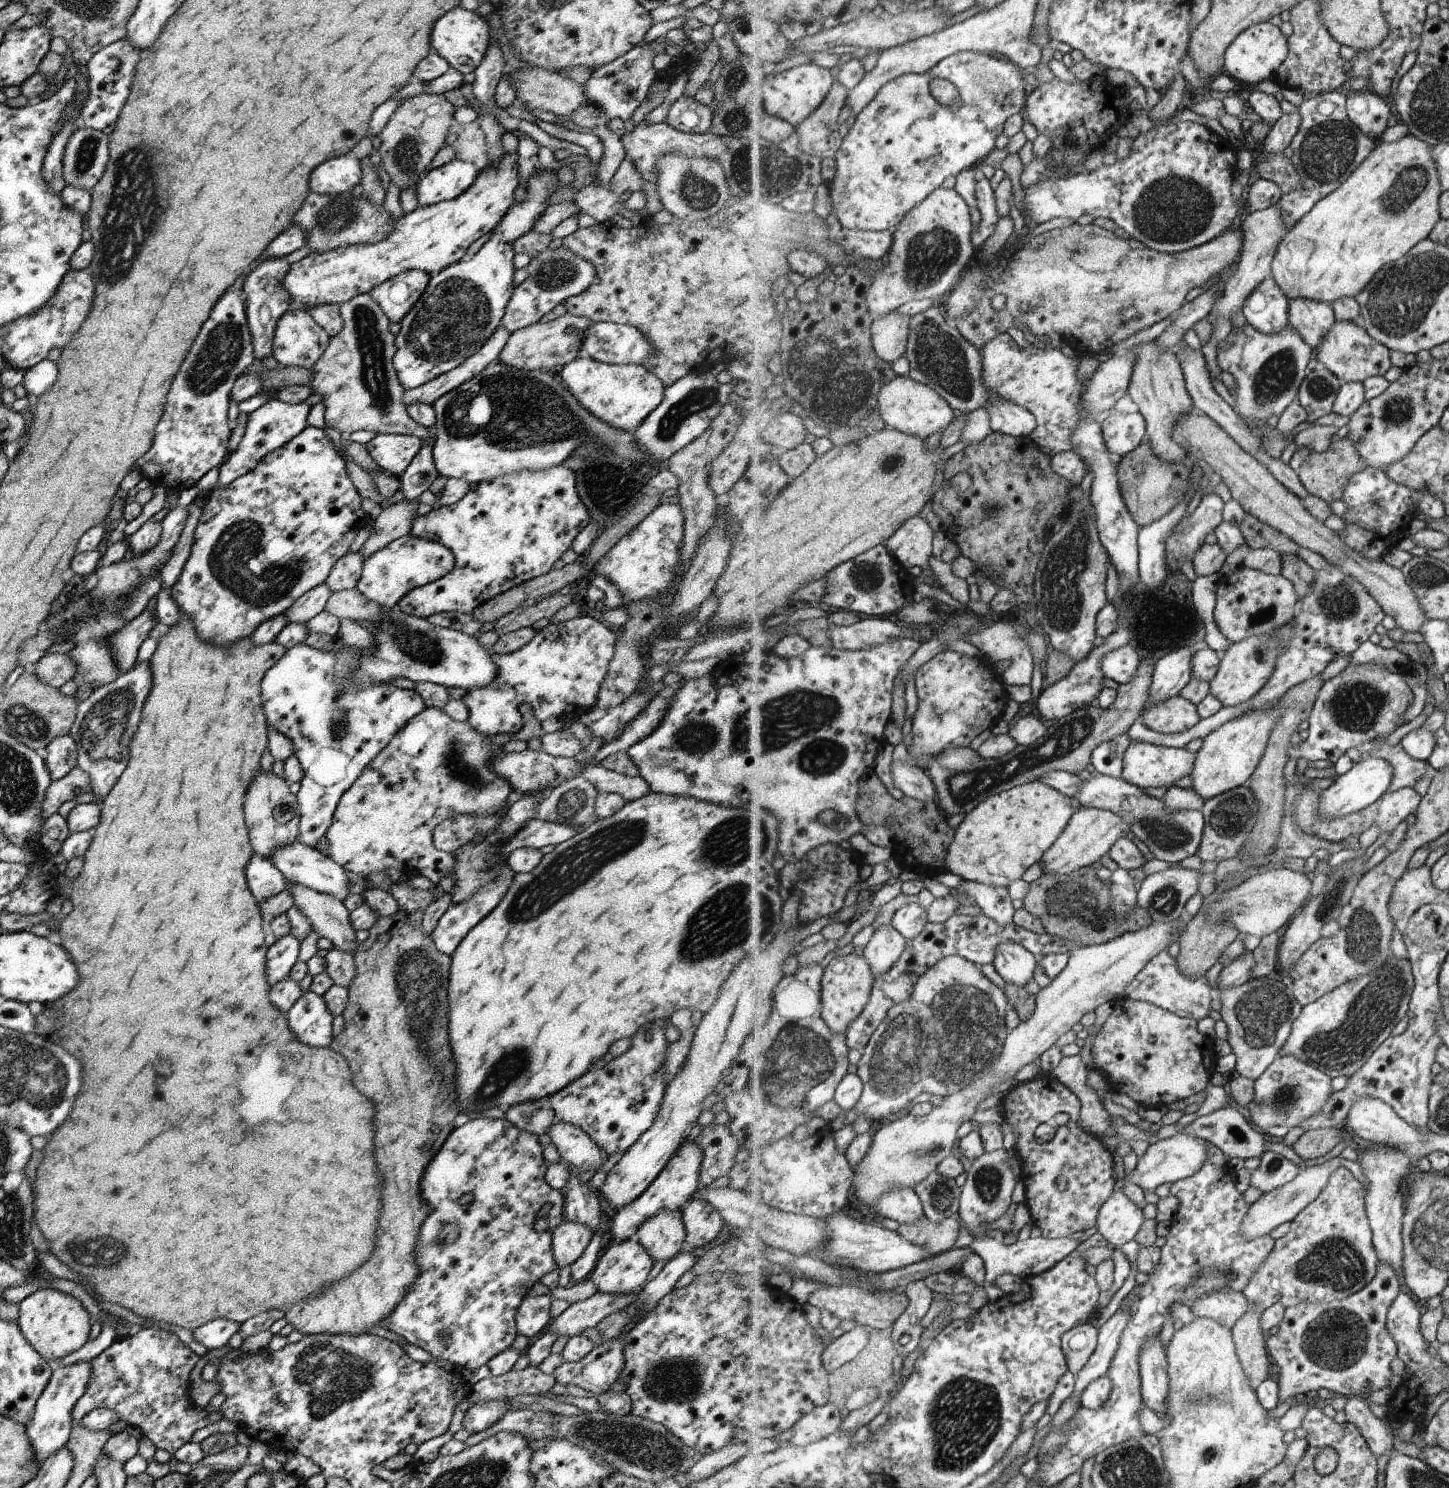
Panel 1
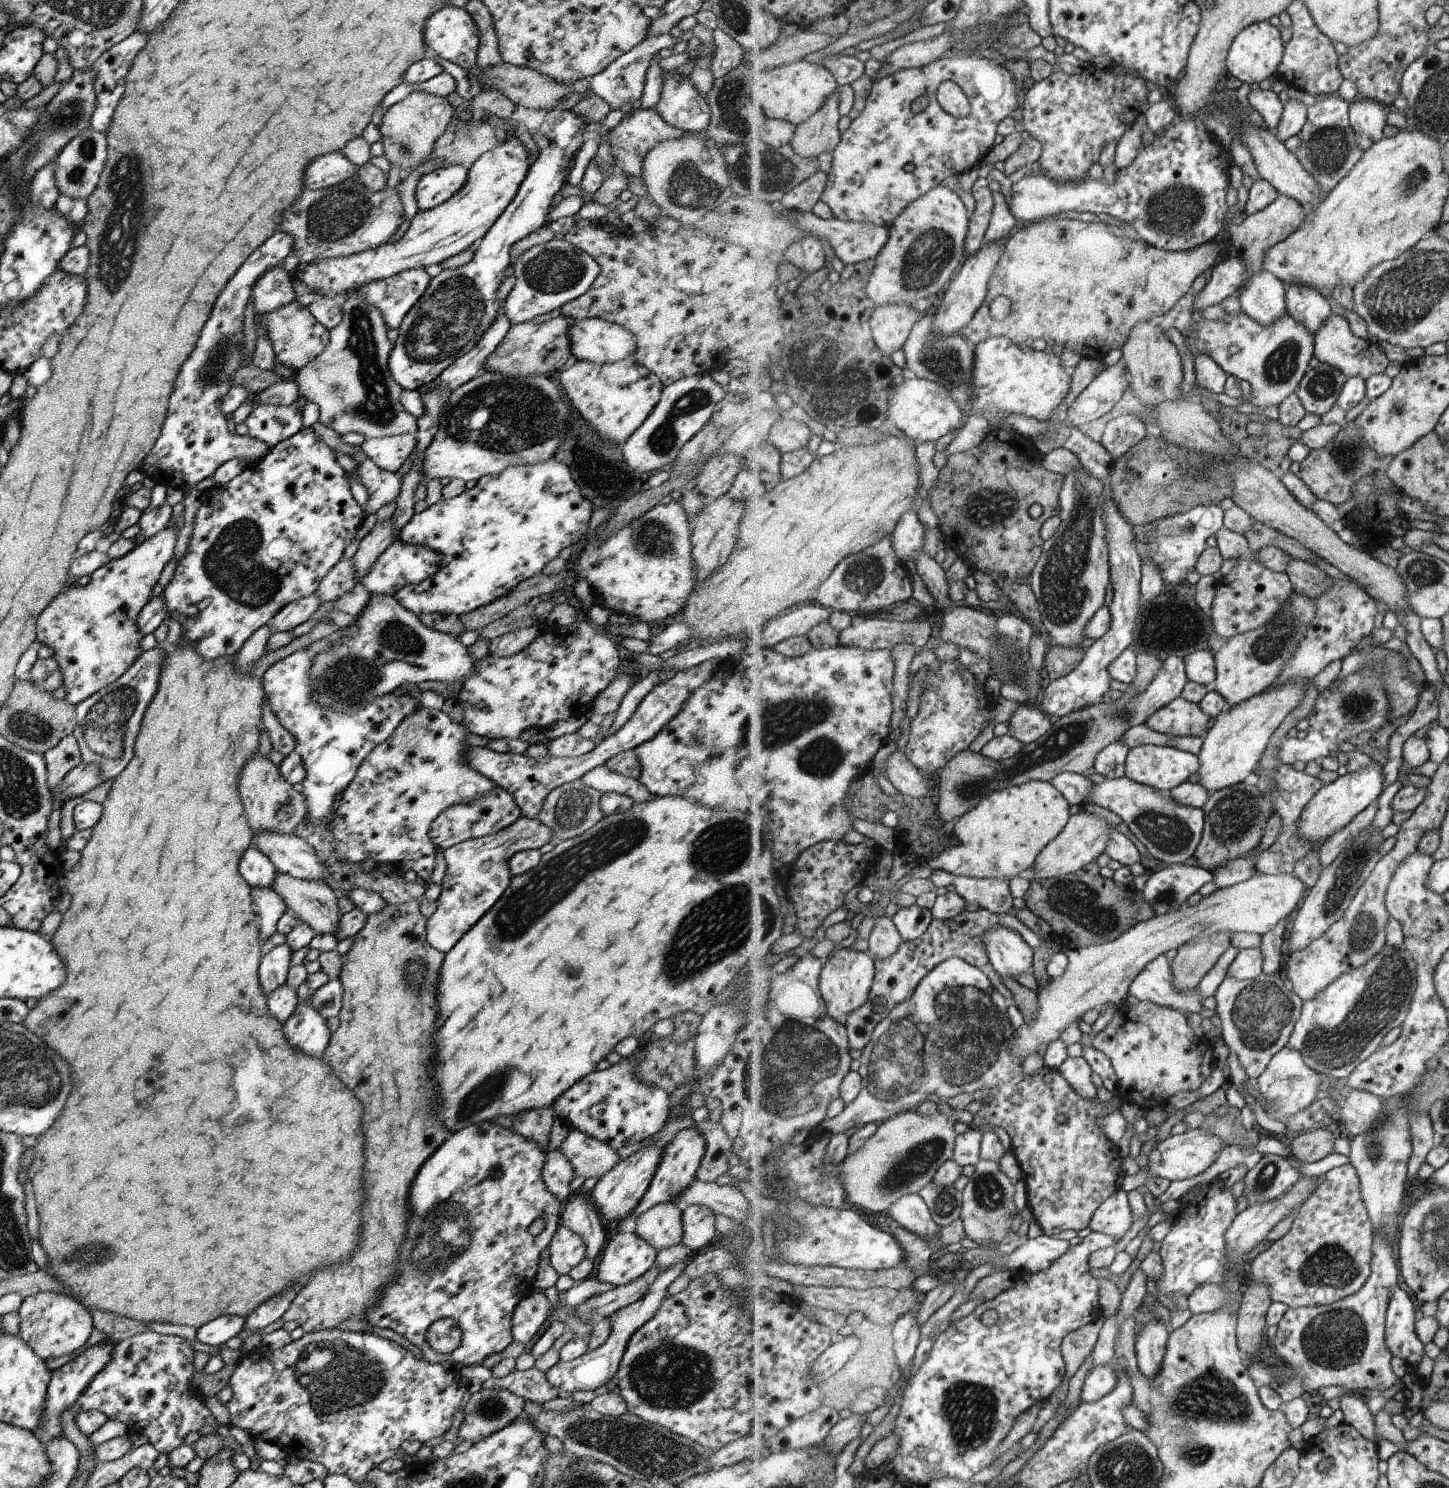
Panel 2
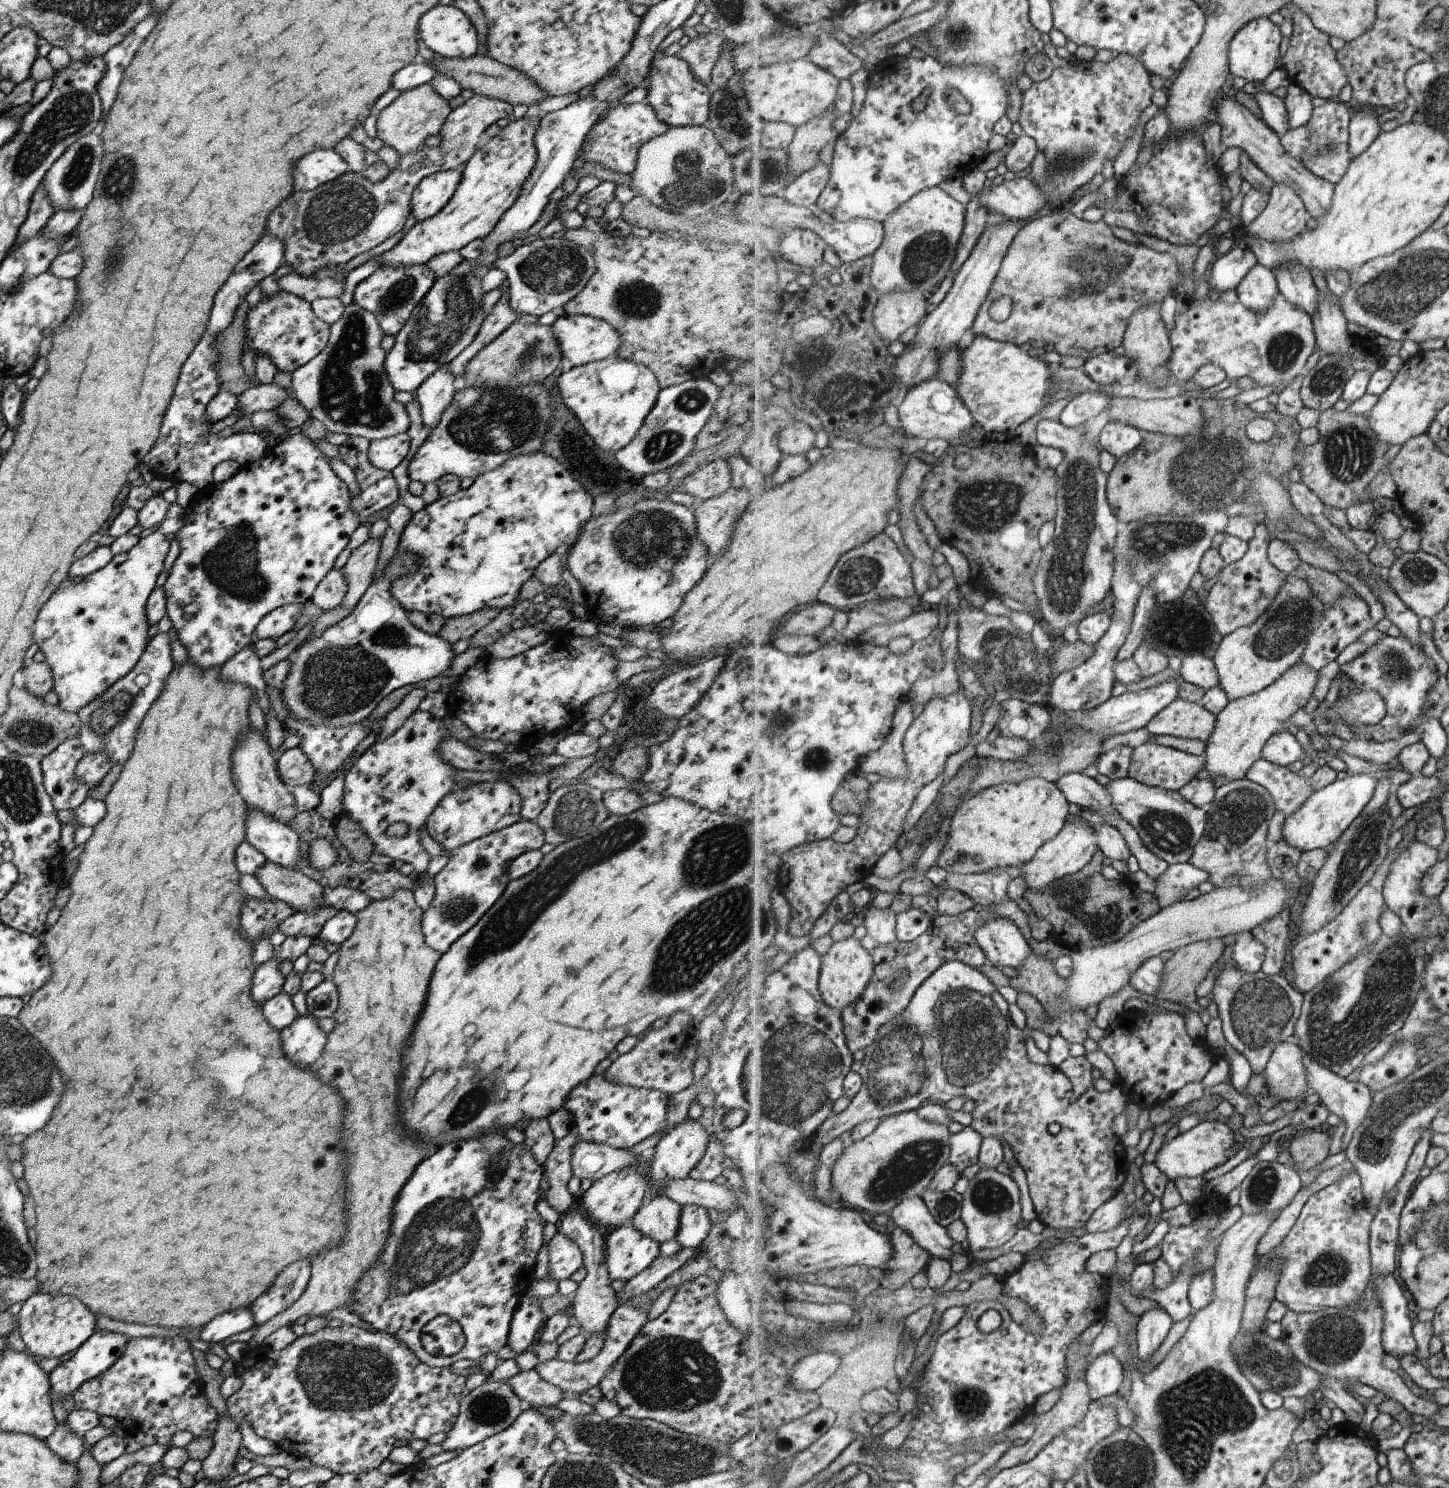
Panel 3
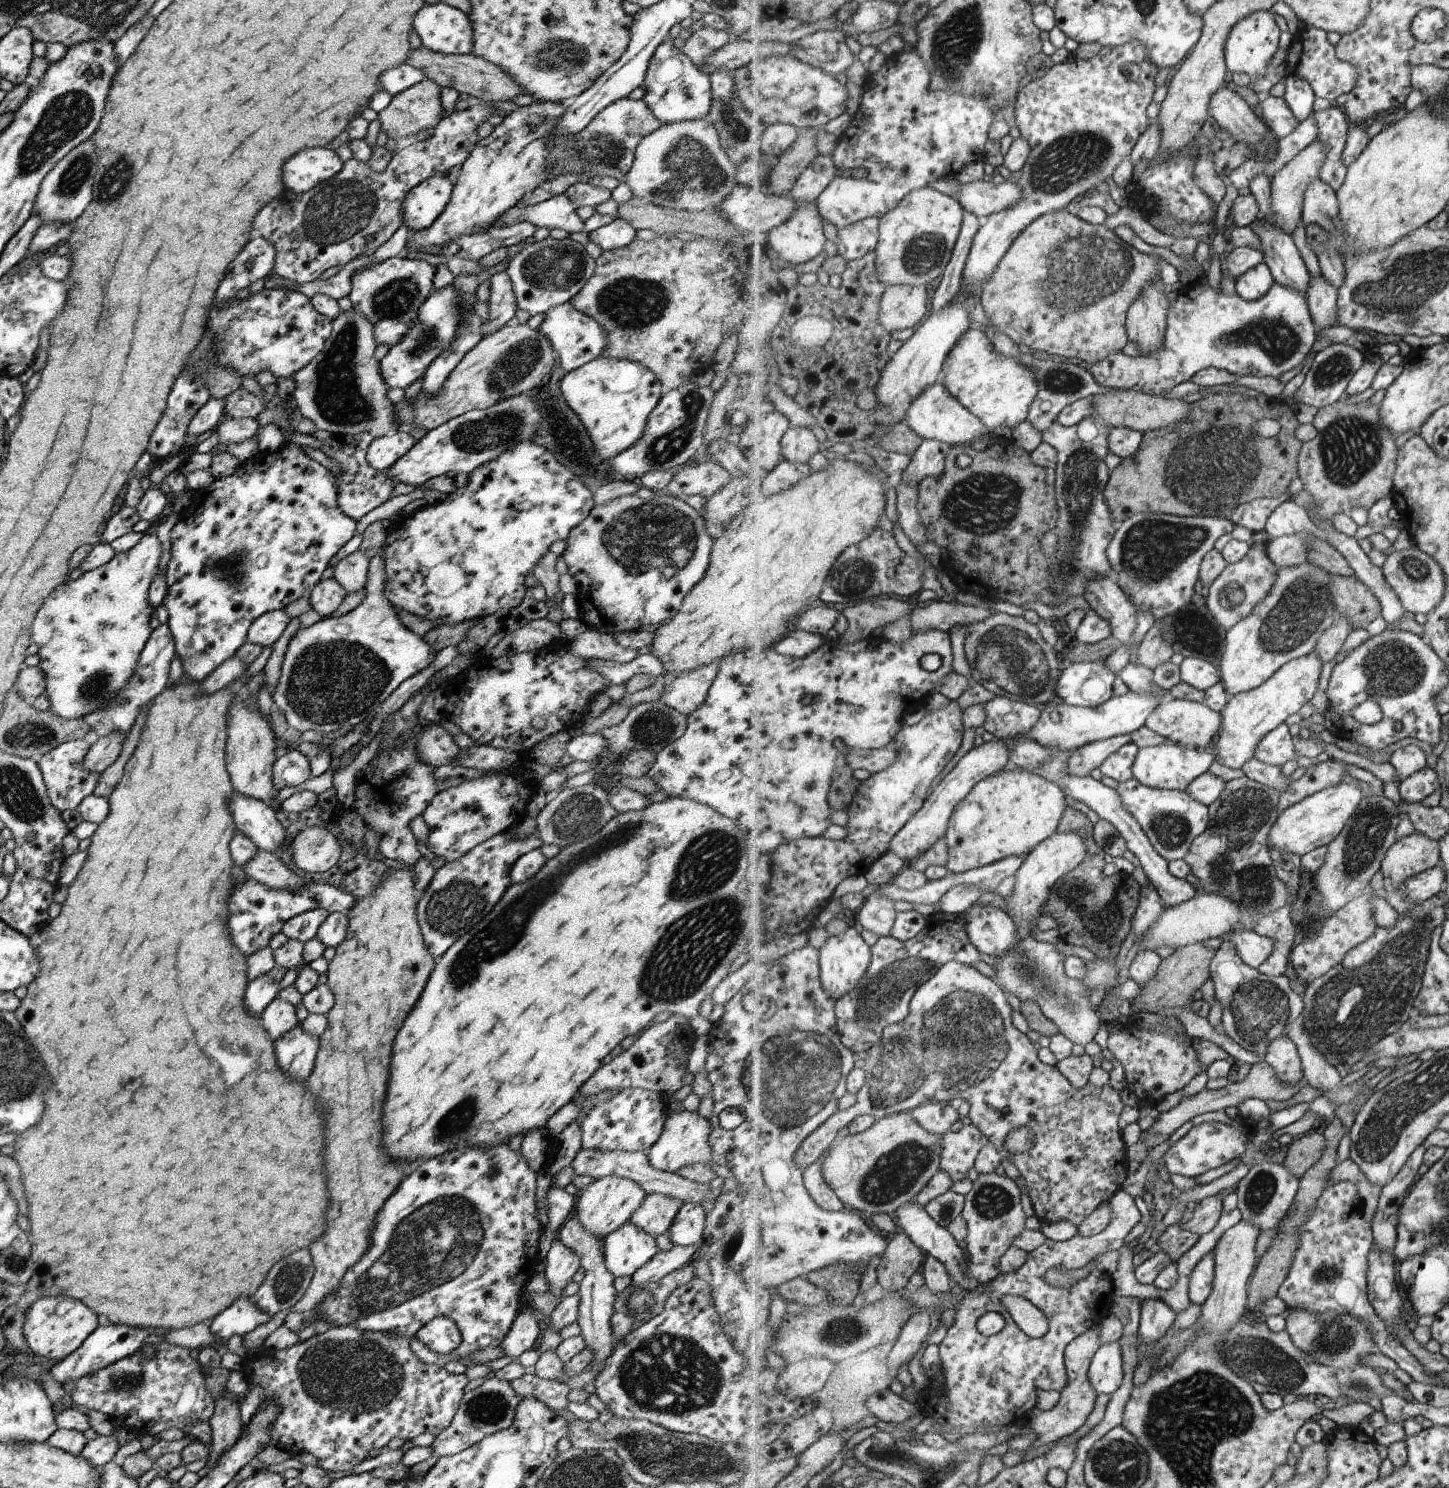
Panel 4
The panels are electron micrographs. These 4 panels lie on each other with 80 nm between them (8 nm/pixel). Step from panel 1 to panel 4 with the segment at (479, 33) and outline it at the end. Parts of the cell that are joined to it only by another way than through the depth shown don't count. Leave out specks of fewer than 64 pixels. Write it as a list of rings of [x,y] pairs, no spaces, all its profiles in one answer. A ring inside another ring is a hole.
[[[439,2],[423,6],[413,16],[413,30],[418,34],[421,46],[432,50],[450,55],[467,54],[471,52],[472,32],[470,22],[463,11],[458,8]]]

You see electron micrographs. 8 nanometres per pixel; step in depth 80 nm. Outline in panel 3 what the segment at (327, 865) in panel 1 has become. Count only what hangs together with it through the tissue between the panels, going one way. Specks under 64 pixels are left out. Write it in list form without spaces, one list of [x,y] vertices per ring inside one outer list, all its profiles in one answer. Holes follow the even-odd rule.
[[[251,807],[246,810],[244,840],[267,861],[291,870],[304,854],[304,844],[299,842],[298,835],[290,827]]]

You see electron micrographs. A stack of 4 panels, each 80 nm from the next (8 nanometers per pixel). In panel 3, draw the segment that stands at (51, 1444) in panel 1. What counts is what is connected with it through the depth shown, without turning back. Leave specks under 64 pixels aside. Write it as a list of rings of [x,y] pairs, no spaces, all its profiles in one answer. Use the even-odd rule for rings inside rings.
[[[103,1329],[94,1332],[68,1360],[48,1372],[50,1390],[71,1395],[82,1382],[111,1366],[122,1354],[129,1339],[124,1334]]]

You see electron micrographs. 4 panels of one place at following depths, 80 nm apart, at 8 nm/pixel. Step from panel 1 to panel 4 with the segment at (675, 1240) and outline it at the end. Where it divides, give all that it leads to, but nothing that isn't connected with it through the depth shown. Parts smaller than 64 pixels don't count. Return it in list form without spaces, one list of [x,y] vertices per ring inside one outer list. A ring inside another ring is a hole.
[[[658,1193],[649,1194],[631,1214],[629,1222],[653,1238],[663,1234],[666,1236],[681,1206],[677,1198],[667,1198]]]

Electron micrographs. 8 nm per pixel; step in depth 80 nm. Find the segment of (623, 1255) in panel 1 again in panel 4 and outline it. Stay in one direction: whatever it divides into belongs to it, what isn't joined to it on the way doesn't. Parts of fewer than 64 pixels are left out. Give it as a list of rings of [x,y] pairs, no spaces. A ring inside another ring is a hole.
[[[625,1222],[620,1228],[601,1240],[603,1261],[615,1278],[631,1277],[659,1252],[655,1238]]]

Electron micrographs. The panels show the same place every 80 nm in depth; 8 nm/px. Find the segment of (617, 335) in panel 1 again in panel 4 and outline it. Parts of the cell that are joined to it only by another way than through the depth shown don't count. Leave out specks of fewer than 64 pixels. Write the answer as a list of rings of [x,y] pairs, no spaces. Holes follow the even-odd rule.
[[[569,301],[546,310],[543,320],[536,327],[536,330],[549,341],[555,358],[558,359],[565,374],[579,368],[591,359],[599,357],[606,343],[606,333],[599,324],[593,318],[589,318],[586,314],[574,309]]]

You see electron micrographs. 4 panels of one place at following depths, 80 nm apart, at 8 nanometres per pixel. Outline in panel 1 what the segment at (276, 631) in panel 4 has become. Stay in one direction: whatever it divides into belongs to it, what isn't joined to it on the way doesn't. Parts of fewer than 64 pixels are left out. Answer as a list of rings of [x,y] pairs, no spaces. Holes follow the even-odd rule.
[[[323,583],[309,589],[282,612],[286,625],[291,623],[303,625],[304,622],[323,611],[328,600],[331,600],[331,592]]]

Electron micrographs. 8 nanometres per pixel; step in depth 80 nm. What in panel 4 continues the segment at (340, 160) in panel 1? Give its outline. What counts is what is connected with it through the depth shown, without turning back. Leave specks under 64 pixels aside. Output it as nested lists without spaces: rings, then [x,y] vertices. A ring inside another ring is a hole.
[[[329,148],[299,150],[285,160],[285,176],[281,166],[281,182],[291,193],[301,194],[337,174],[342,164]]]

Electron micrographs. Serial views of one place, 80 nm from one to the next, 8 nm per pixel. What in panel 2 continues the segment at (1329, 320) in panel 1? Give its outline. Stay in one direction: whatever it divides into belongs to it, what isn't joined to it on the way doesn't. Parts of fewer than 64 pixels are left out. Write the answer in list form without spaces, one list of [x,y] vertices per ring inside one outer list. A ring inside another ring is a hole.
[[[1287,285],[1286,305],[1289,314],[1303,321],[1316,336],[1321,325],[1331,316],[1331,306],[1317,289],[1305,285]]]

